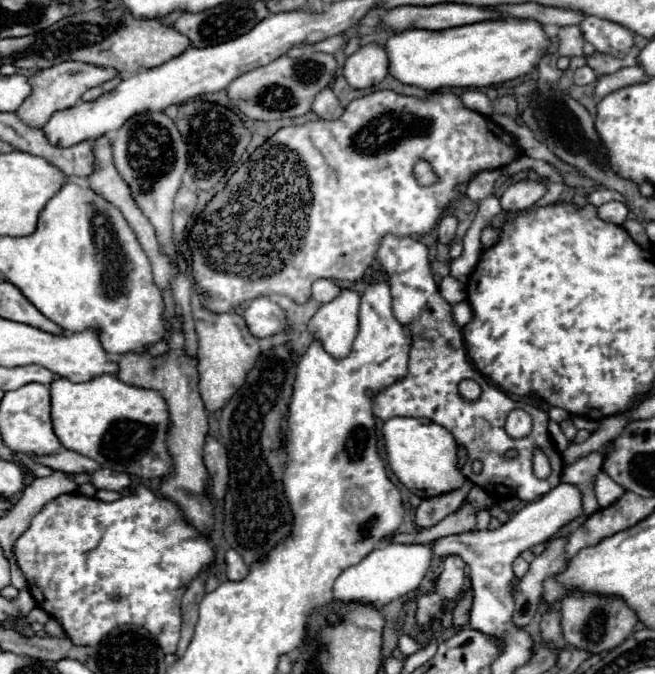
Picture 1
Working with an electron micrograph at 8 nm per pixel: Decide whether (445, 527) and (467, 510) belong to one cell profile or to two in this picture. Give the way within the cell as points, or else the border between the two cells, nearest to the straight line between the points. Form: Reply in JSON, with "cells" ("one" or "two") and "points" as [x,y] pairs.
{"cells":"one","points":[[459,525]]}

